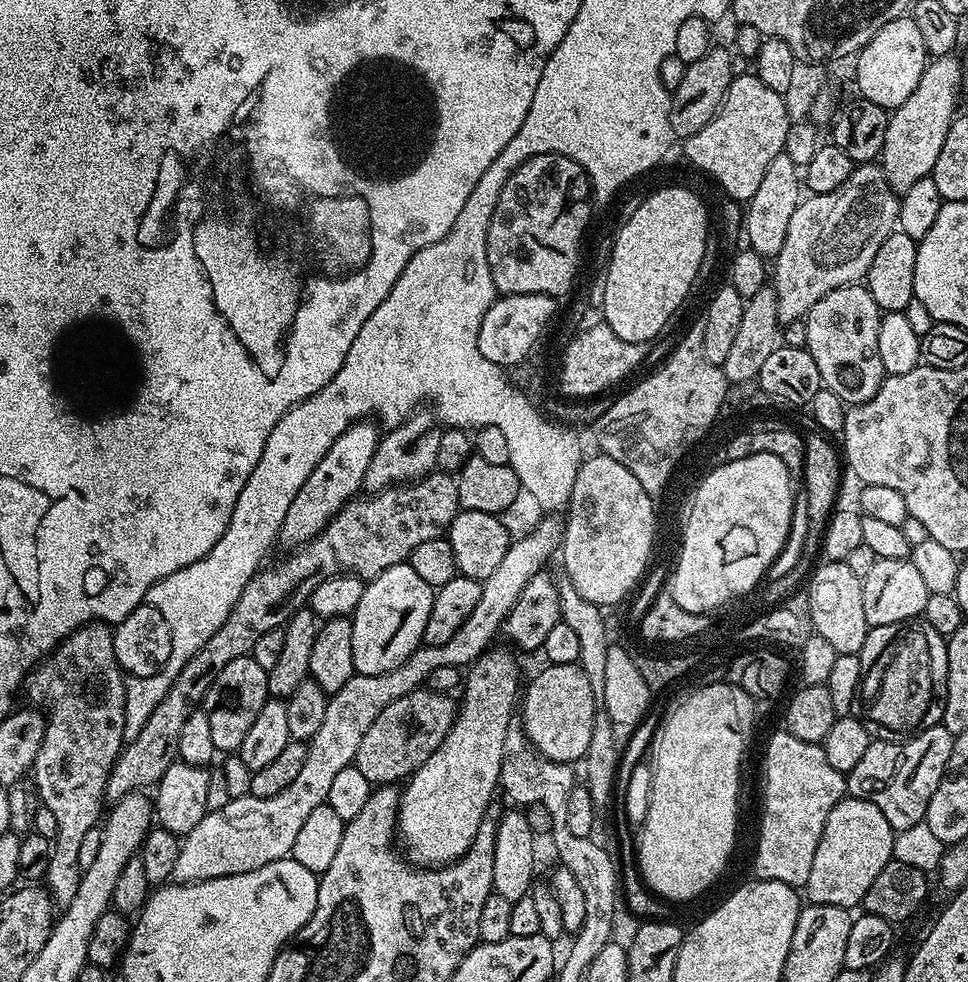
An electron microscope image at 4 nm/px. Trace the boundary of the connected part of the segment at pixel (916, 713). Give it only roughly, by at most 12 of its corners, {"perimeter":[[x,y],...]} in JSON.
{"perimeter":[[922,618],[869,628],[859,699],[873,740],[944,718],[948,645]]}

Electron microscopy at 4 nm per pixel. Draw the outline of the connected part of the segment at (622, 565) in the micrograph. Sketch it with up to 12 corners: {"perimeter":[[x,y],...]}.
{"perimeter":[[622,462],[581,463],[564,570],[624,604],[649,571],[658,508]]}

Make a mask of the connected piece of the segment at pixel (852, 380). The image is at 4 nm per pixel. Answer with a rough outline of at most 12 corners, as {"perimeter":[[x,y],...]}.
{"perimeter":[[863,283],[804,320],[820,383],[845,405],[878,394],[880,307]]}

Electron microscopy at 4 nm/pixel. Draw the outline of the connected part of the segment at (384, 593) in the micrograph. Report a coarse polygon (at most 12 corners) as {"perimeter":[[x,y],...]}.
{"perimeter":[[409,564],[367,581],[353,669],[392,672],[421,647],[434,590]]}

